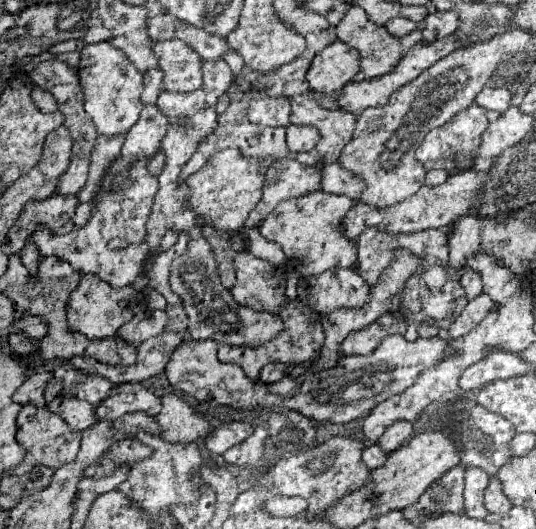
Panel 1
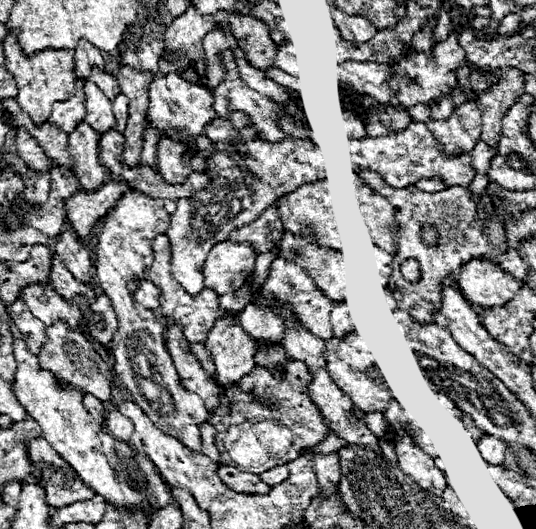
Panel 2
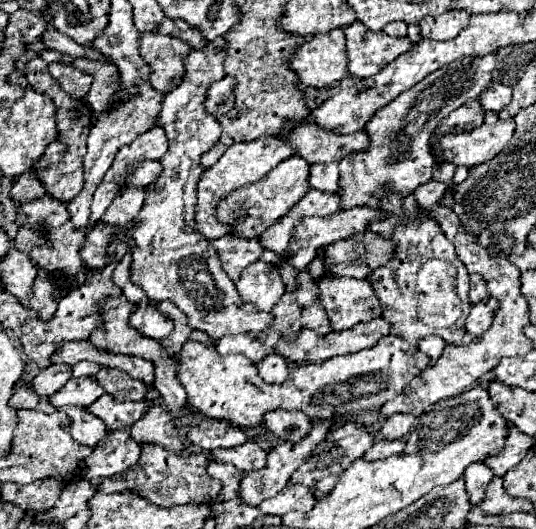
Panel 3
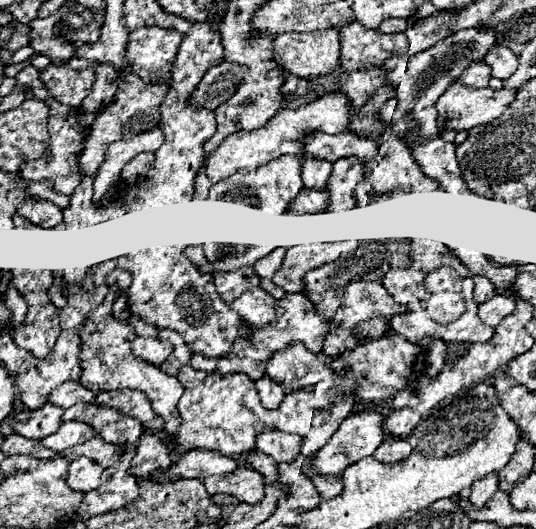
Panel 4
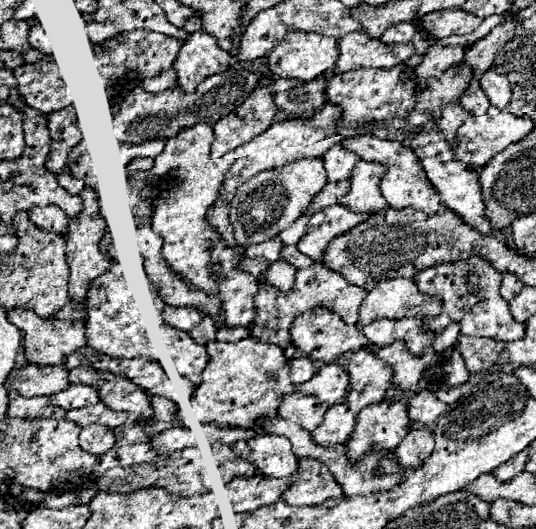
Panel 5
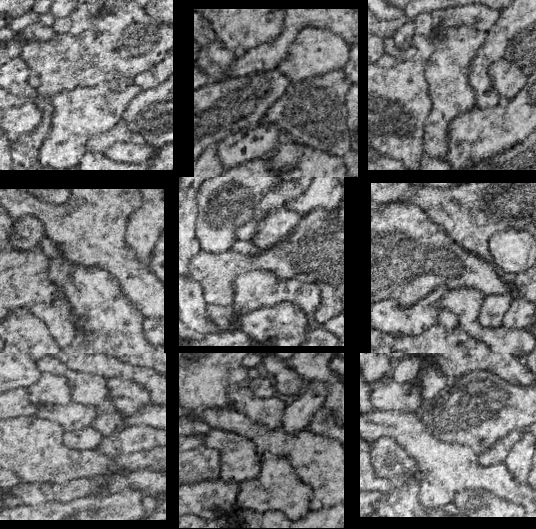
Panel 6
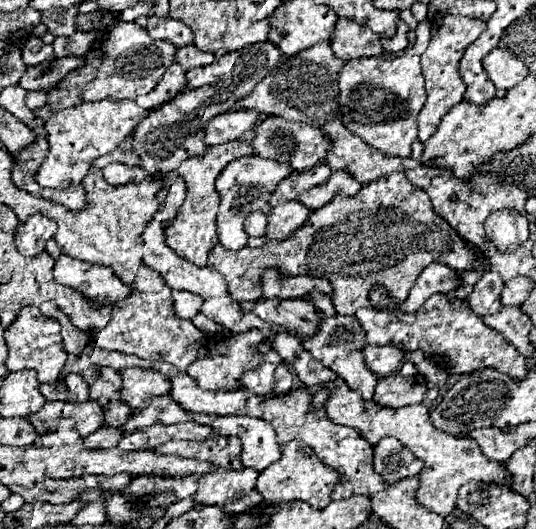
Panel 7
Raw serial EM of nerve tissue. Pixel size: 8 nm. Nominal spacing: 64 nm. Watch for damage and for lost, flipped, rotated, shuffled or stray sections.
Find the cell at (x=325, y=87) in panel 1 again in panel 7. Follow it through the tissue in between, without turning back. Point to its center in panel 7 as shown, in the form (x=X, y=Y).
(x=300, y=24)

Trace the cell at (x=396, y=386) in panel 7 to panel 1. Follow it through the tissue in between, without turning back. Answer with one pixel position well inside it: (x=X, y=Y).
(x=394, y=438)

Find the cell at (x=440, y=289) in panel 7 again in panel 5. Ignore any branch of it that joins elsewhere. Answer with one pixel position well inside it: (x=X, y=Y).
(x=399, y=298)

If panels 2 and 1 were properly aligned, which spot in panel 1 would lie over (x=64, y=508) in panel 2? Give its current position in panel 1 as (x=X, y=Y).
(x=469, y=504)

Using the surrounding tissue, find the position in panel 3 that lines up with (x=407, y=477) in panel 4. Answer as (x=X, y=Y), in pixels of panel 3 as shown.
(x=403, y=473)

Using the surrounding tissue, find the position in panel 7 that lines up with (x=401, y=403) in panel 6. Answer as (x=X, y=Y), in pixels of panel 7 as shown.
(x=405, y=401)

